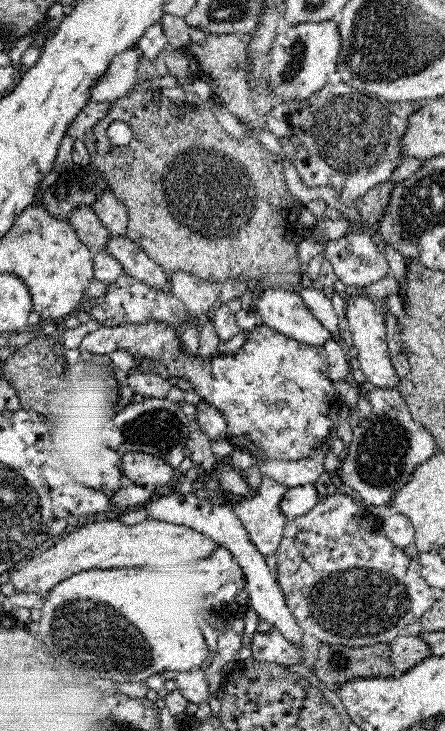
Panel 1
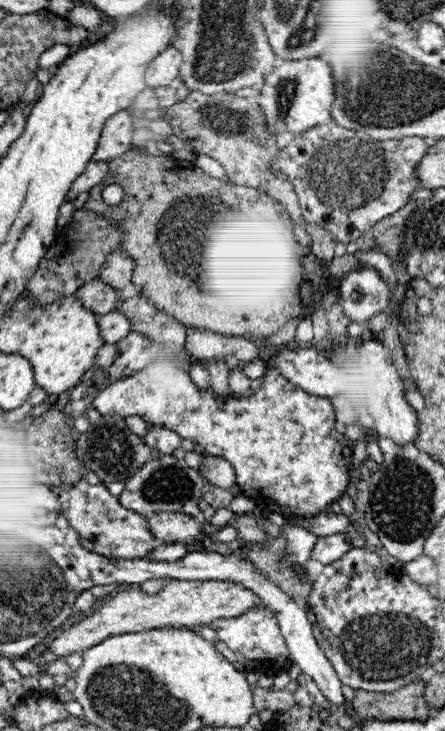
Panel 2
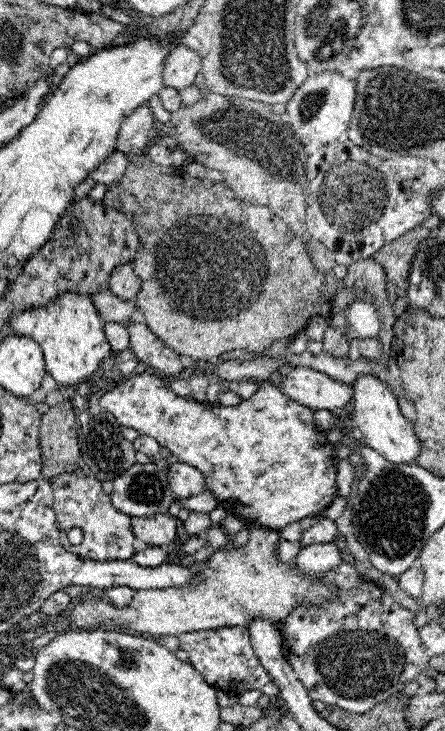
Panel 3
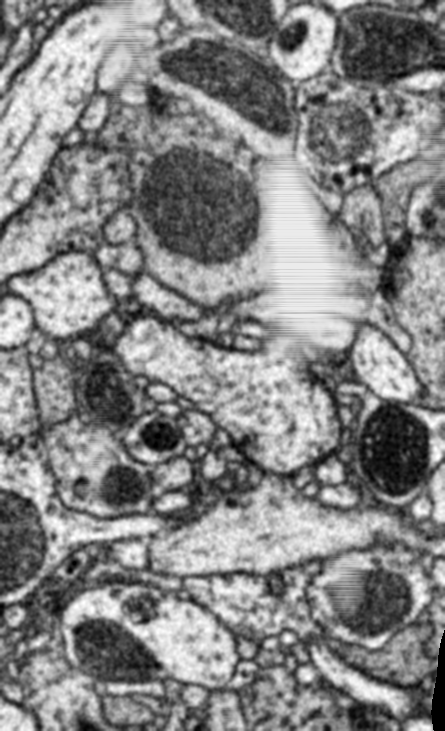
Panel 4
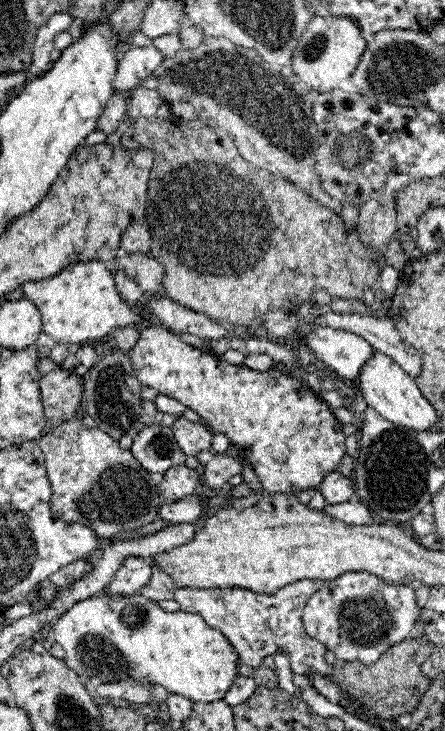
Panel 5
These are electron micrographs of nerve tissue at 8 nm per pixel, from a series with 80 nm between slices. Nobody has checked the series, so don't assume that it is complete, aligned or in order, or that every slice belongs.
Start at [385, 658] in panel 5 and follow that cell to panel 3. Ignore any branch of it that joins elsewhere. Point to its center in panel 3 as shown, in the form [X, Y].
[386, 723]

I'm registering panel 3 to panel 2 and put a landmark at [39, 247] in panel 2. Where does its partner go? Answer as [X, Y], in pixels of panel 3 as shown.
[45, 229]

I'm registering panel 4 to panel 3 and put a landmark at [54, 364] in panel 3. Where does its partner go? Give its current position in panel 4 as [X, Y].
[41, 320]

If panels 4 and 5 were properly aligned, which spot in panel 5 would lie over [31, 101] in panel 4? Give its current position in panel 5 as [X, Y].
[46, 107]

